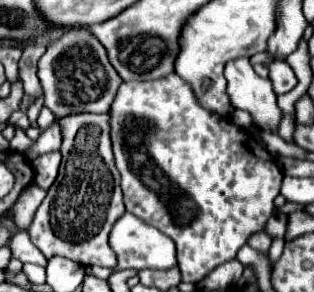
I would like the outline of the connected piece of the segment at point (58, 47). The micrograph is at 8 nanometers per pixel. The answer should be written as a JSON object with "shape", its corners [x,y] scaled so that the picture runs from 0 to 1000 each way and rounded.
{"shape":[[[232,99],[226,113],[201,113],[201,127],[156,147],[150,175],[118,216],[118,264],[137,305],[137,360],[169,380],[175,421],[162,421],[150,442],[131,442],[124,469],[86,510],[92,545],[118,545],[124,531],[156,524],[156,517],[188,517],[197,490],[188,411],[207,394],[341,387],[385,291],[373,243],[347,223],[334,161],[322,161],[309,127],[283,99]]]}

